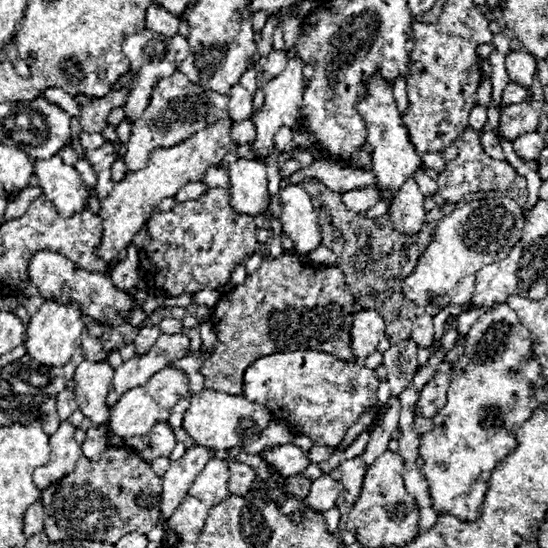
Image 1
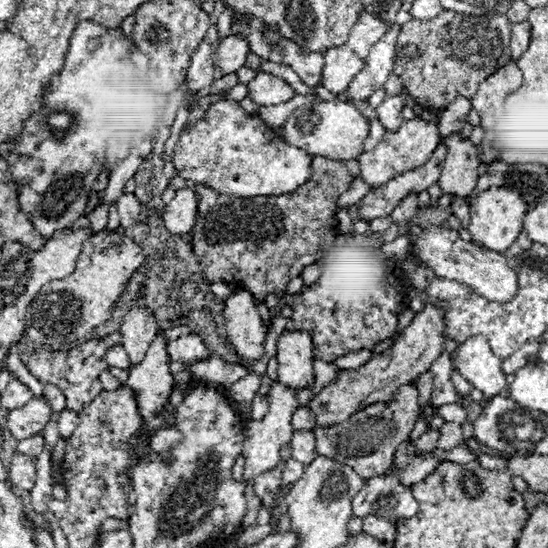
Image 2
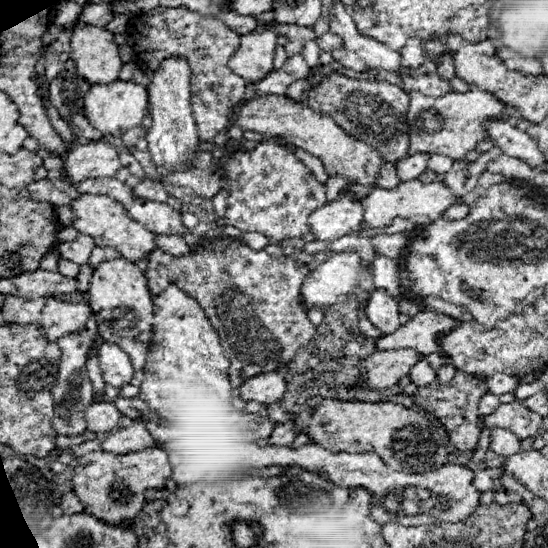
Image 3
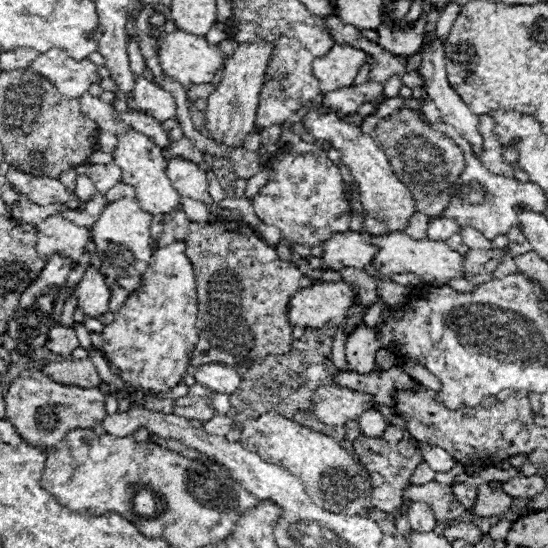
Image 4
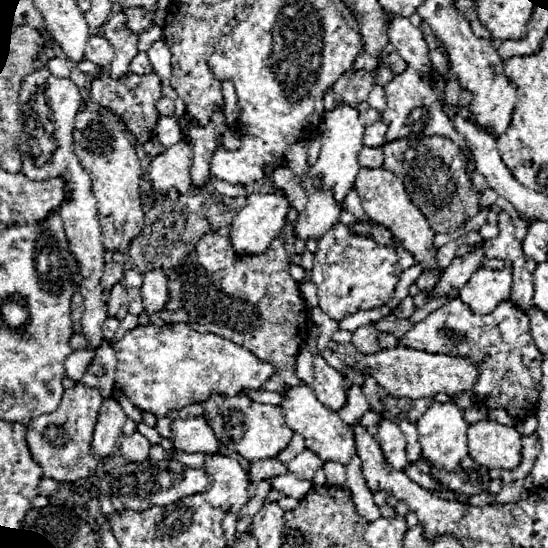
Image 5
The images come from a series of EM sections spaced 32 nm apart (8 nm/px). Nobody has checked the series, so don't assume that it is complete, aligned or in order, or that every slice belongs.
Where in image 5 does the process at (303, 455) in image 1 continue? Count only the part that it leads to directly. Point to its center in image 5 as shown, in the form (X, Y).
(193, 434)

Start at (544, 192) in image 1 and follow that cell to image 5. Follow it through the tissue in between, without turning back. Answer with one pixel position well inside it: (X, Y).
(59, 68)

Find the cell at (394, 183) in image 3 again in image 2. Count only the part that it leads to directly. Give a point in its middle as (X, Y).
(303, 419)

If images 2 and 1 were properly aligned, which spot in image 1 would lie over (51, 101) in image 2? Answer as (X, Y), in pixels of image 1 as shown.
(502, 441)

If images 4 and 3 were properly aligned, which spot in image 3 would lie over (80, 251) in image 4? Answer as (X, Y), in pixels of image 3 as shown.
(86, 327)

